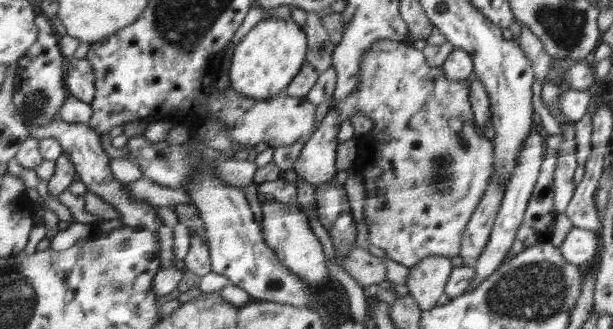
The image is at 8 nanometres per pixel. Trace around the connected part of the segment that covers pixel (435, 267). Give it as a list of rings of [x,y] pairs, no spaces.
[[[430,256],[409,269],[406,288],[422,311],[436,307],[456,262],[446,256]]]

